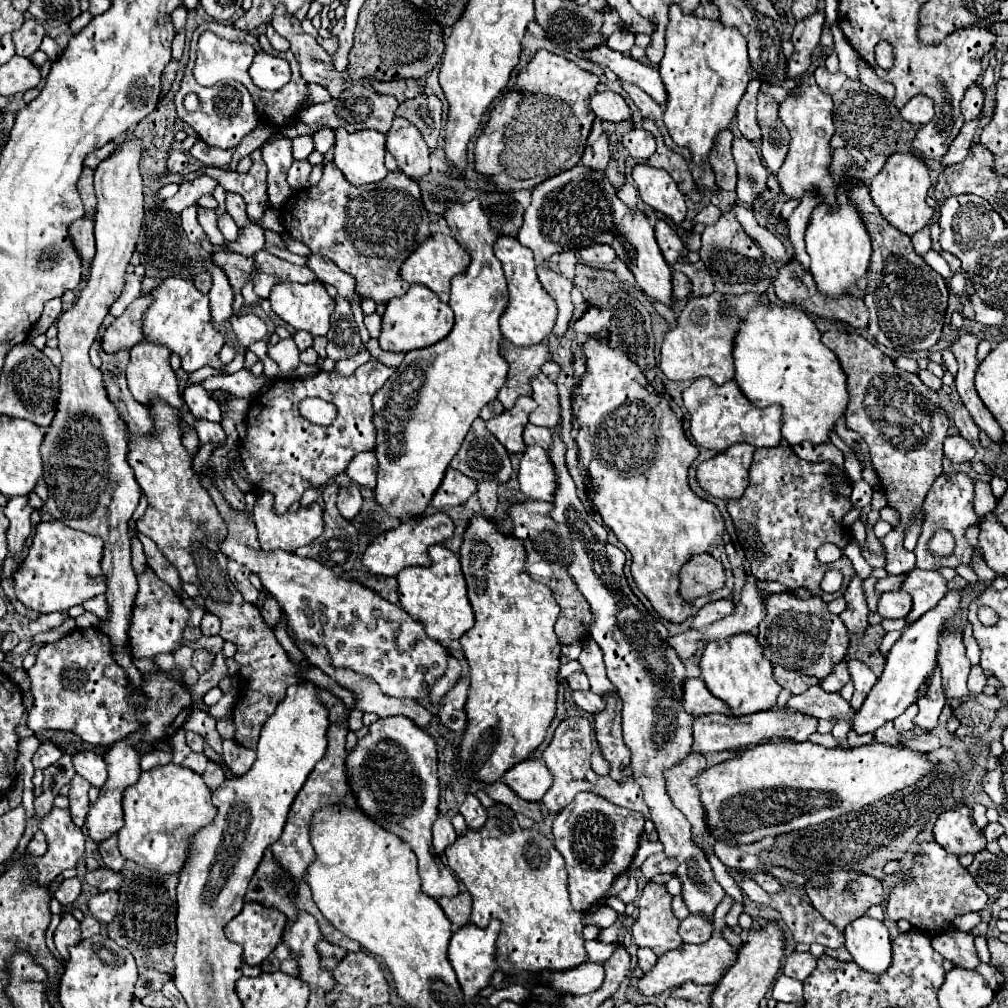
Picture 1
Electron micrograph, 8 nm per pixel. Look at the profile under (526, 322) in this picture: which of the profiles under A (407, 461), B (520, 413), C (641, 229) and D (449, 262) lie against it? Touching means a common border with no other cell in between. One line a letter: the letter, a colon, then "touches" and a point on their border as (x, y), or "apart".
A: touches (506, 285)
B: apart
C: touches (529, 248)
D: apart

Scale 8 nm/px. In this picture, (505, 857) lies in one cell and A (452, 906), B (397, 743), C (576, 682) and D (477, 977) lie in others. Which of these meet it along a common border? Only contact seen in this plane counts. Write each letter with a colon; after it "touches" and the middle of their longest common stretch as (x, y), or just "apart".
A: touches (471, 905)
B: touches (450, 869)
C: apart
D: touches (498, 936)

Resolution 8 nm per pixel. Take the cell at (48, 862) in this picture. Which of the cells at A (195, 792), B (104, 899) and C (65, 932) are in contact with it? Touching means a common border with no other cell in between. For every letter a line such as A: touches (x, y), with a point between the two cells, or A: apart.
A: apart
B: apart
C: apart

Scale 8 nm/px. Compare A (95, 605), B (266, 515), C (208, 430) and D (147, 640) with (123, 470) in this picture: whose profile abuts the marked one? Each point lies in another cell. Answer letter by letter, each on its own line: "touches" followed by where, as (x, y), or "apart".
A: touches (106, 607)
B: apart
C: apart
D: touches (131, 615)

